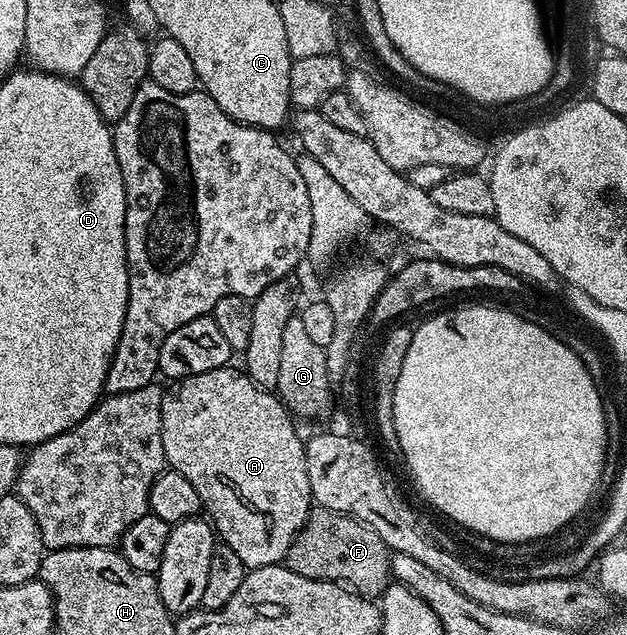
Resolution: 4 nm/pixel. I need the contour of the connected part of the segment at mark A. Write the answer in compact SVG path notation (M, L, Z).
M229 365L178 379L165 390L160 402L162 449L167 466L194 485L201 508L223 546L234 549L245 568L274 567L287 560L294 537L314 507L310 477L306 473L306 443L303 438L300 440L292 424L293 416L279 398L254 385L243 370L234 368Z

